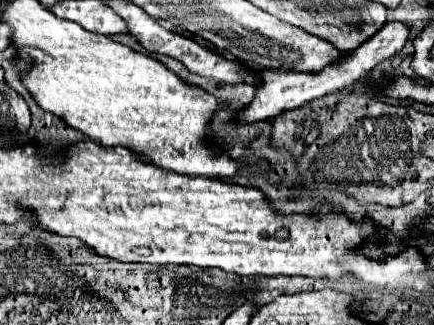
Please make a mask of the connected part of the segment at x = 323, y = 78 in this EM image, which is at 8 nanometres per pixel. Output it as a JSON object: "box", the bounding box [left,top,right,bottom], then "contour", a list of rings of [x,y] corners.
{"box":[238,21,410,123],"contour":[[[392,21],[386,23],[378,33],[374,33],[374,37],[370,37],[370,41],[366,41],[366,45],[360,45],[354,51],[346,53],[346,61],[340,61],[338,65],[326,65],[326,69],[322,69],[322,73],[282,73],[282,71],[264,71],[260,75],[262,85],[256,89],[256,99],[254,103],[238,117],[242,123],[252,123],[252,121],[262,121],[262,119],[274,119],[278,113],[288,111],[288,109],[296,109],[300,105],[304,105],[310,99],[316,97],[324,97],[328,93],[340,91],[344,87],[352,87],[354,83],[358,83],[360,79],[368,77],[370,71],[380,65],[386,59],[394,59],[402,47],[406,45],[408,37],[410,37],[410,27],[400,23],[400,21]]]}

